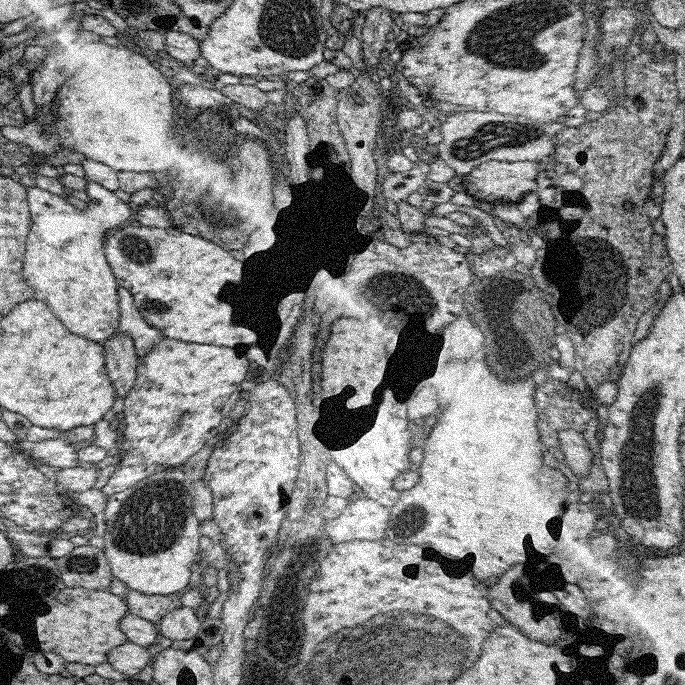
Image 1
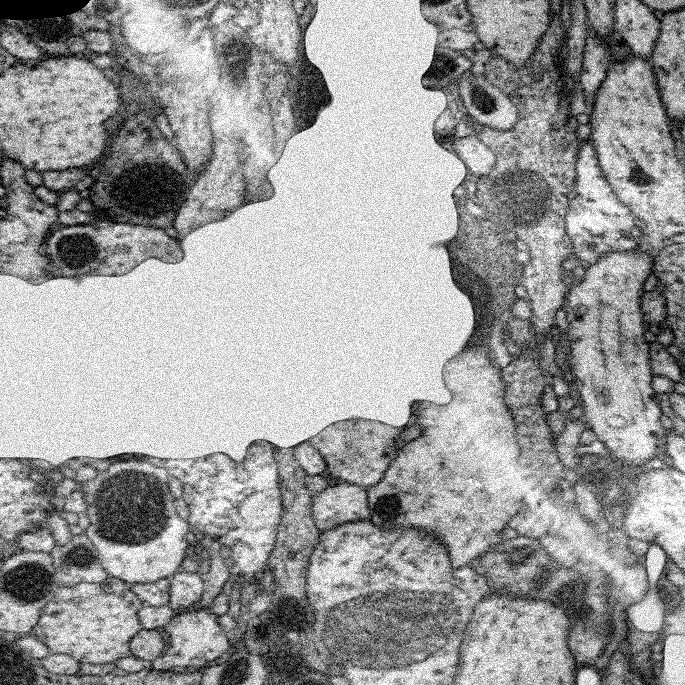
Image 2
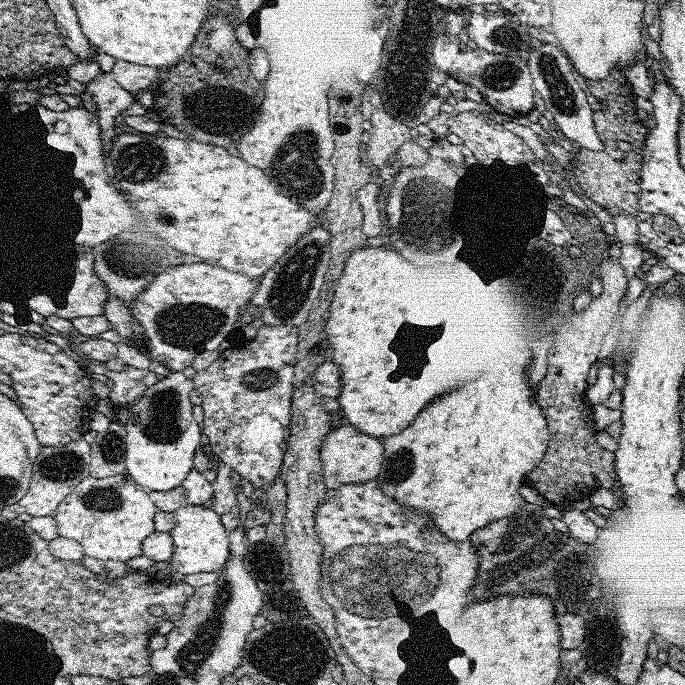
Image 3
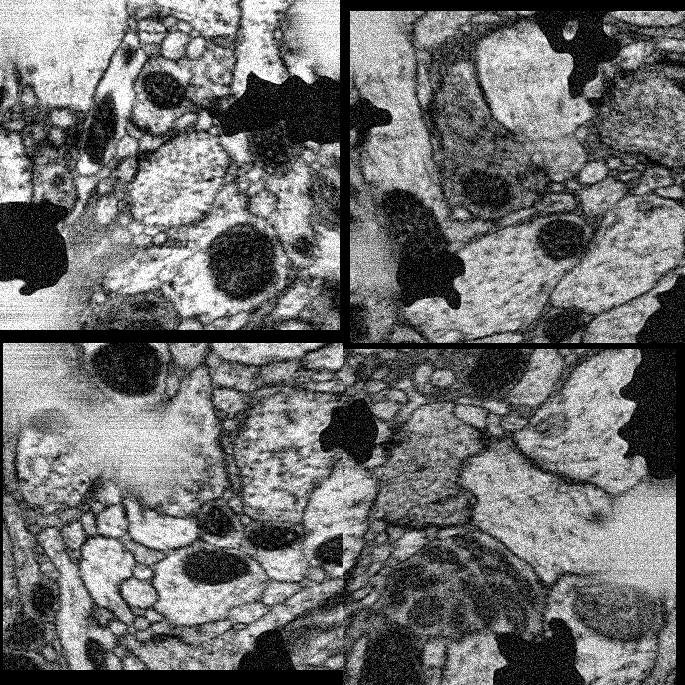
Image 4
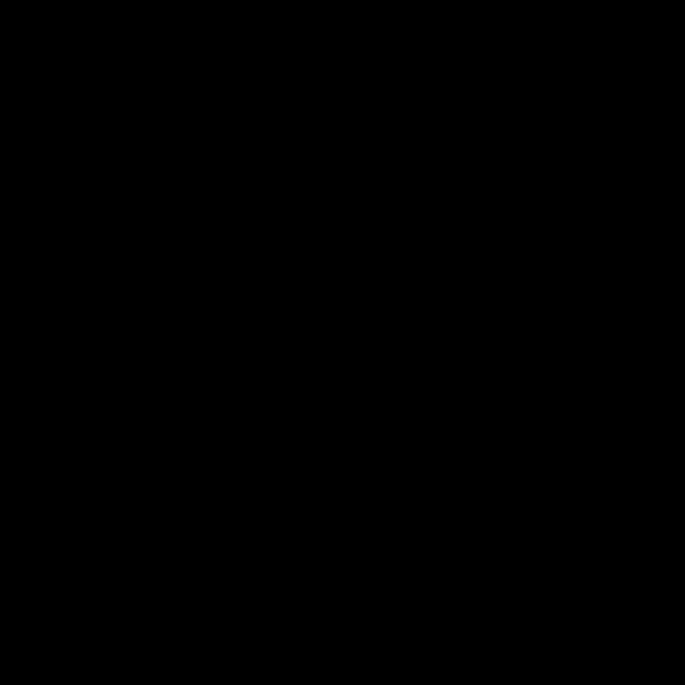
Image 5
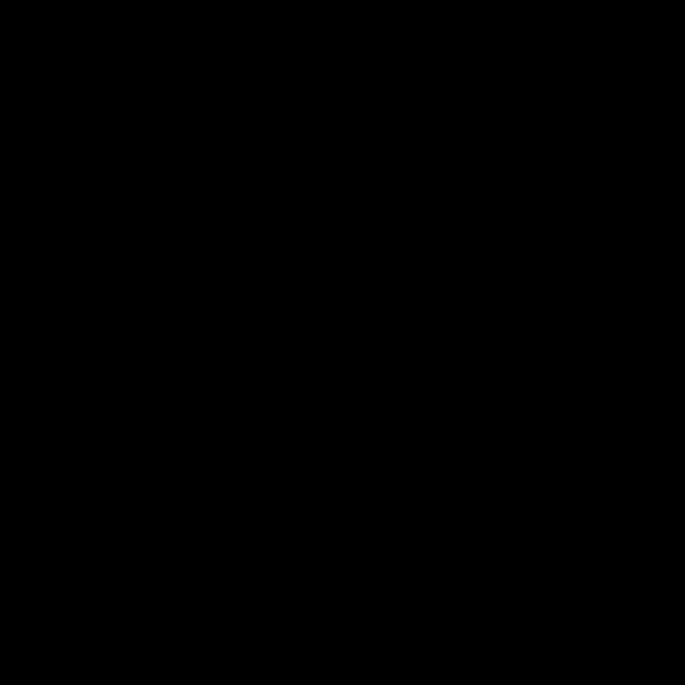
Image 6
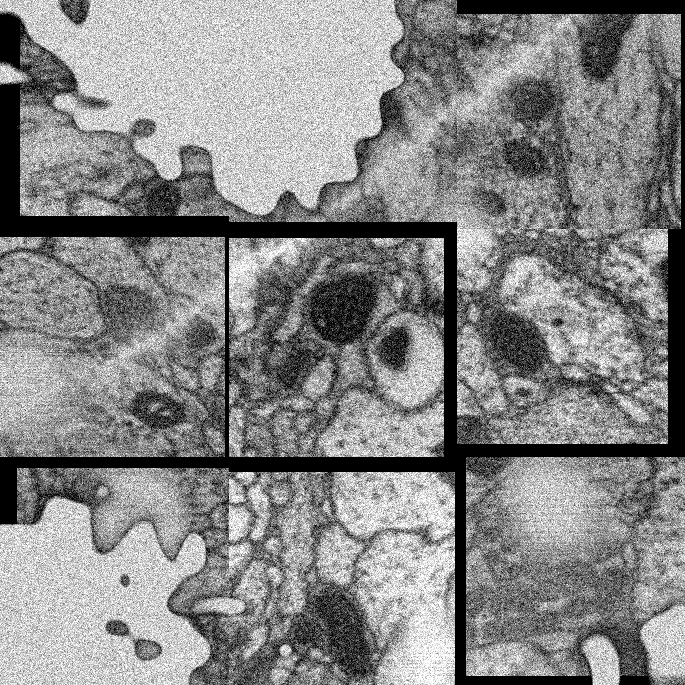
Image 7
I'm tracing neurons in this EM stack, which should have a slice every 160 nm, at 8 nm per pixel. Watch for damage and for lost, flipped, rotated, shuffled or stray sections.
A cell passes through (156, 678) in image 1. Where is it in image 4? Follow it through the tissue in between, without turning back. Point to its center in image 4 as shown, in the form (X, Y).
(104, 560)

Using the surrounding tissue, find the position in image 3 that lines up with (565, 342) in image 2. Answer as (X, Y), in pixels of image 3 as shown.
(623, 328)

